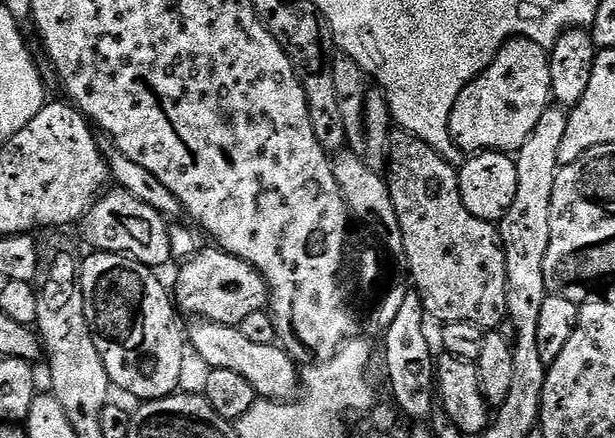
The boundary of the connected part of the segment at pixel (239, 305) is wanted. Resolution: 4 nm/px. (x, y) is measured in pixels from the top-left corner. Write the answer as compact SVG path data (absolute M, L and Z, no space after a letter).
M218 246L210 247L204 247L192 260L182 261L178 265L179 273L175 276L175 288L173 284L173 299L178 311L183 314L188 312L189 315L195 316L191 318L198 318L200 321L213 324L238 326L248 314L264 311L268 307L269 293L267 283L256 268L249 266L249 262L223 251Z

